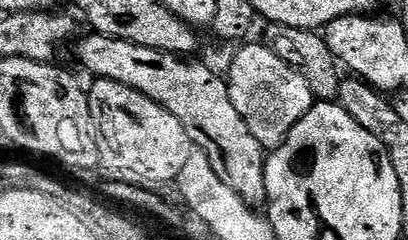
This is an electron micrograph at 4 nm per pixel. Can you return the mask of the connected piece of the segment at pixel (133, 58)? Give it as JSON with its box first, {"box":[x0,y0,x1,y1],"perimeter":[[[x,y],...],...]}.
{"box":[76,35,267,210],"perimeter":[[[88,35],[81,41],[78,39],[76,44],[78,43],[77,56],[81,59],[82,66],[90,72],[90,77],[119,82],[151,98],[159,106],[175,114],[175,118],[179,118],[179,122],[183,122],[183,126],[189,131],[189,138],[194,145],[209,156],[215,174],[219,174],[219,178],[223,178],[223,182],[227,182],[227,186],[231,186],[231,190],[235,190],[235,194],[239,194],[252,208],[261,210],[266,207],[265,162],[267,152],[261,147],[259,138],[251,134],[247,122],[243,122],[243,117],[239,115],[239,110],[235,110],[235,102],[231,102],[229,86],[224,75],[216,76],[207,65],[200,64],[197,58],[176,56],[170,52],[151,50],[147,46],[135,46],[135,42],[123,42],[119,38],[110,36]]]}

